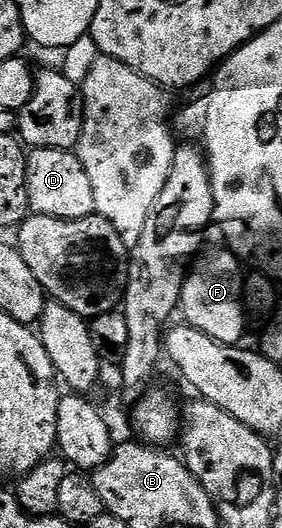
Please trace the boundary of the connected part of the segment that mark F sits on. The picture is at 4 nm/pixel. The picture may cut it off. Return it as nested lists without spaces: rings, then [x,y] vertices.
[[[209,248],[190,265],[179,299],[181,316],[183,312],[182,319],[201,330],[211,340],[235,346],[242,341],[239,339],[246,334],[247,328],[249,329],[247,309],[243,306],[245,272],[239,269],[240,257],[230,248]]]

